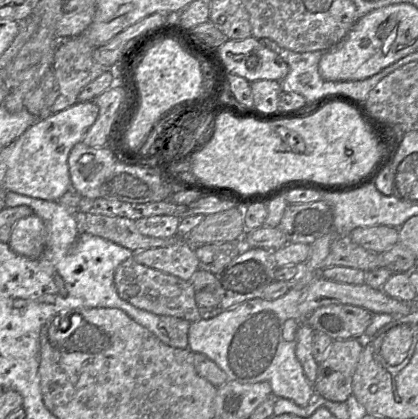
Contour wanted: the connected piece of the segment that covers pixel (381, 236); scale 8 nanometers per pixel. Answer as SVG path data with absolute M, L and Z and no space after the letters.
M385 225L358 227L349 236L354 243L374 253L385 252L399 243L398 228Z

